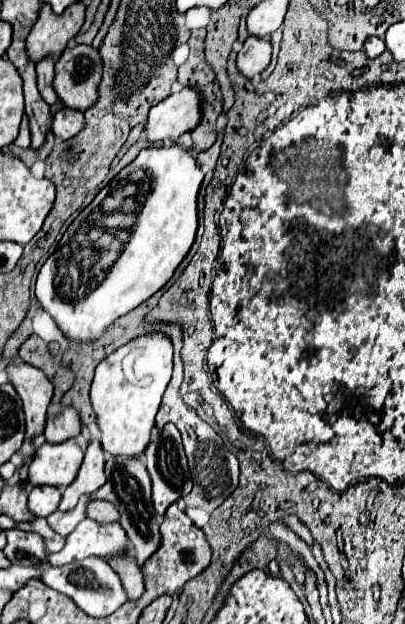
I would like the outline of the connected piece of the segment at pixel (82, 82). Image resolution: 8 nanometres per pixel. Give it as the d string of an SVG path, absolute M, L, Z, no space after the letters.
M89 45L67 47L55 65L53 87L65 107L87 111L99 99L99 83L103 77L103 61L99 51Z

